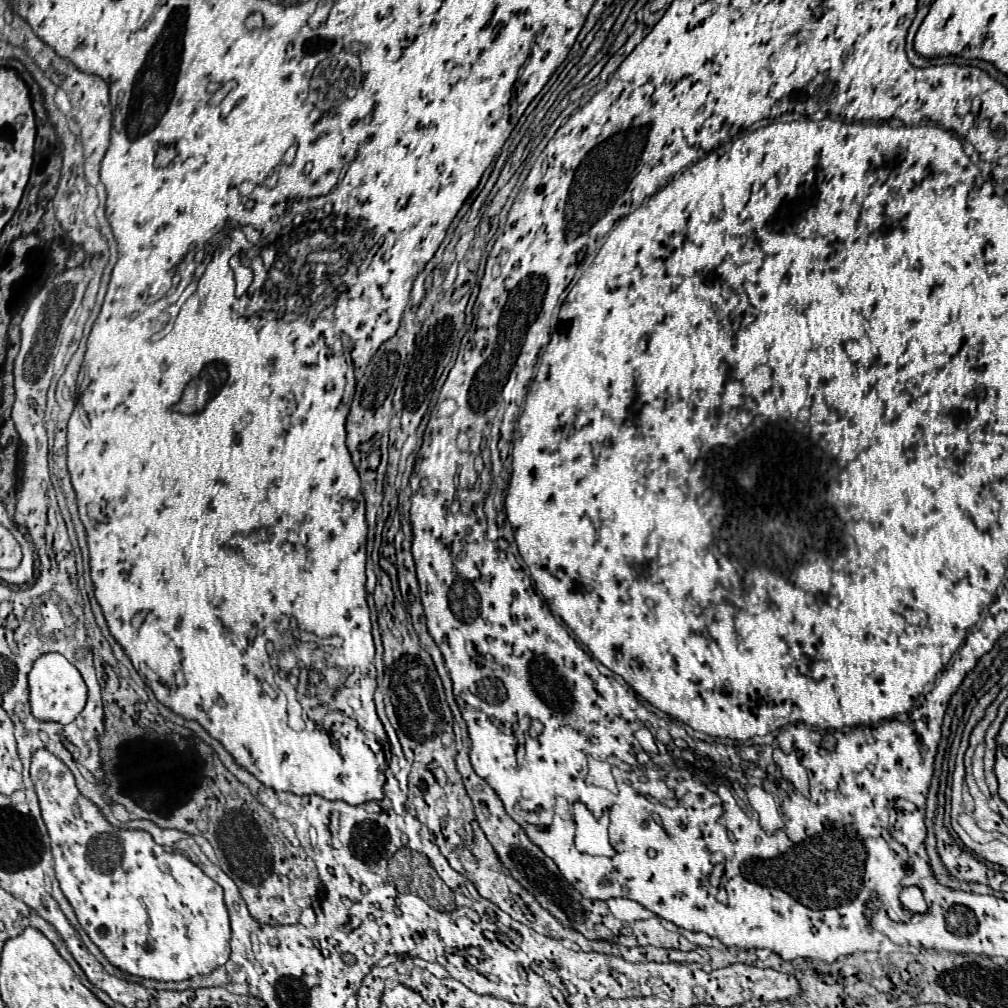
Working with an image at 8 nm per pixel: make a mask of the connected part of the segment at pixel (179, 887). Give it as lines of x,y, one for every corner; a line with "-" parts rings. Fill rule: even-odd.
46,748
34,752
30,778
36,786
42,818
52,840
54,870
60,888
72,904
80,926
104,952
110,964
134,976
162,982
180,982
198,974
210,974
214,968
228,962
230,918
224,904
224,890
212,878
208,878
186,856
158,846
148,832
114,828
98,808
98,822
94,812
94,818
82,826
80,816
88,816
88,798
80,794
70,768

